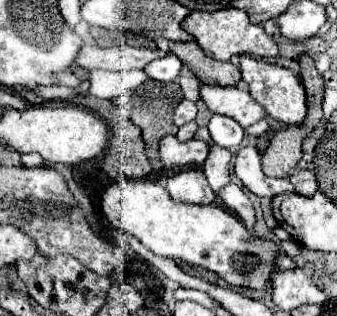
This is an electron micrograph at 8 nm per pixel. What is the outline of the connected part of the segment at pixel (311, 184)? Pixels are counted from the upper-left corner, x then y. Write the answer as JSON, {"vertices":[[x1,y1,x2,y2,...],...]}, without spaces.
{"vertices":[[298,171,298,173,292,173,288,179,290,179,290,183,294,185,294,191,296,191,298,195,312,197,312,195,318,191,316,175,314,175,312,171]]}

